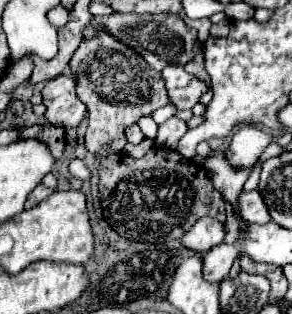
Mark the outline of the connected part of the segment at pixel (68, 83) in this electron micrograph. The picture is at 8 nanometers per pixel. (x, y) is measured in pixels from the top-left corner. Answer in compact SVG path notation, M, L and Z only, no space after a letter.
M66 74L46 82L42 90L42 98L44 98L42 102L46 106L44 116L52 126L70 128L70 126L78 126L84 120L86 106L78 100L74 86L76 86L74 78Z

